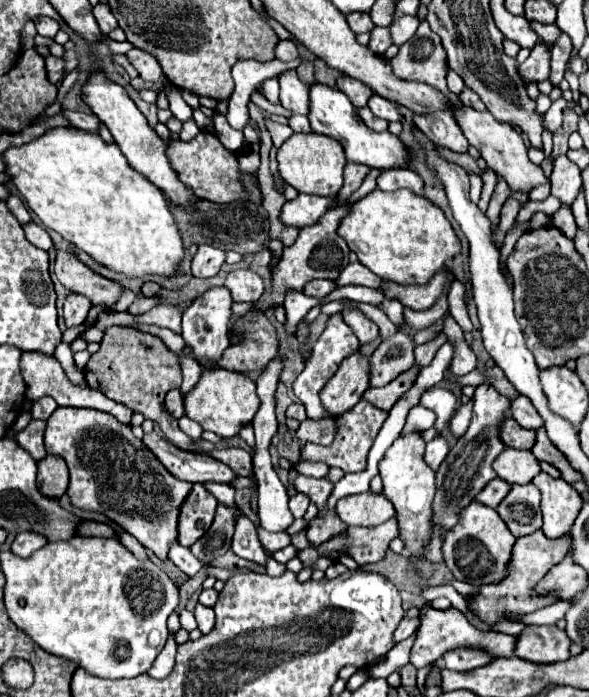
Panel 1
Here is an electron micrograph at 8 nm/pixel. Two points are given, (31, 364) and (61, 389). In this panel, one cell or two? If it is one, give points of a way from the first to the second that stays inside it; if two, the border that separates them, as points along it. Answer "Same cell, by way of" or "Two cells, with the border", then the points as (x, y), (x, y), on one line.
Same cell, by way of (46, 377)

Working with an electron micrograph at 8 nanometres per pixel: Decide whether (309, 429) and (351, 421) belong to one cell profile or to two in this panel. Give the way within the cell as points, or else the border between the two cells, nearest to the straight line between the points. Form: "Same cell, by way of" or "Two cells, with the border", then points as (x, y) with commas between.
Two cells, with the border (300, 446), (307, 443), (316, 443), (322, 446), (332, 444), (338, 431), (337, 417)

